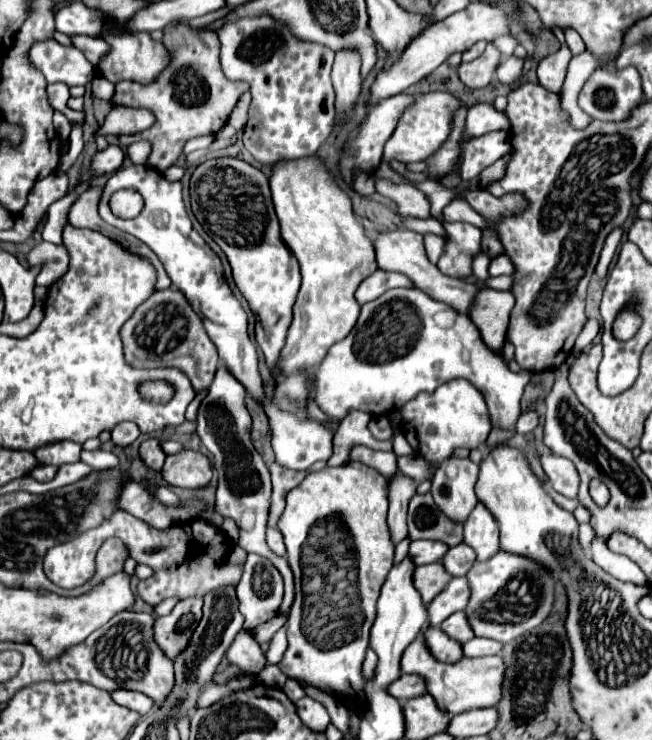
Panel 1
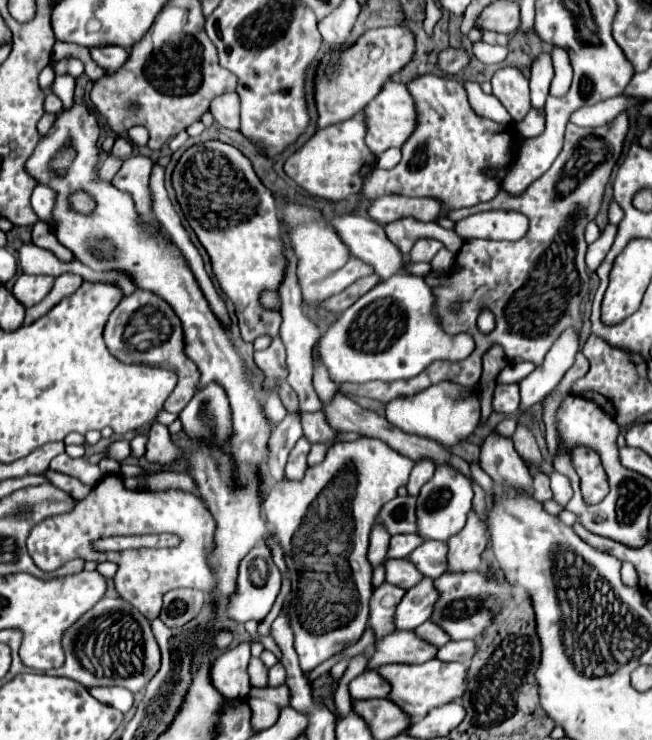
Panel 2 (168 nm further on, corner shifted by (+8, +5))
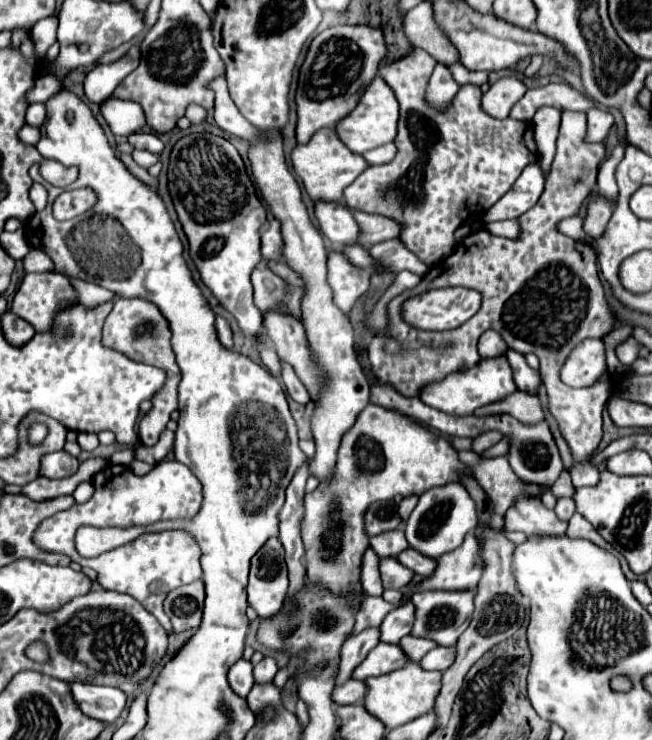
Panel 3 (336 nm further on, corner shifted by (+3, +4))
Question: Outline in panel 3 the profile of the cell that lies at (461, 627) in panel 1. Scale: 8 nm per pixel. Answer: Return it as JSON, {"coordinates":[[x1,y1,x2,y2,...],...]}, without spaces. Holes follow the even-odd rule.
{"coordinates":[[405,635,405,637,399,641,399,645,403,647,403,651,407,653,409,661,413,661,413,663,419,663,421,657,423,657,427,651,431,651,433,647,437,647,437,643,433,643,431,639,419,639,419,637,413,637,413,635]]}

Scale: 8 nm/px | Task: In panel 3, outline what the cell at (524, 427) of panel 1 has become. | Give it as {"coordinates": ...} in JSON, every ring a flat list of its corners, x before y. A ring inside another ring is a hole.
{"coordinates":[[487,431,487,433,483,433,483,435,473,439,473,451,475,453,483,453,485,449,493,447,495,443,499,443,501,439,503,439,503,435,499,431]]}

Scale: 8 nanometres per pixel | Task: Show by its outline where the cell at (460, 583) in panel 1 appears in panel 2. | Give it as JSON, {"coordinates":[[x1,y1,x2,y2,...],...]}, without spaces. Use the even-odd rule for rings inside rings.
{"coordinates":[[422,578,416,586,406,590,404,598,396,606,394,628,396,630,414,630,432,614,432,602,436,602,436,592,432,590,432,580]]}

